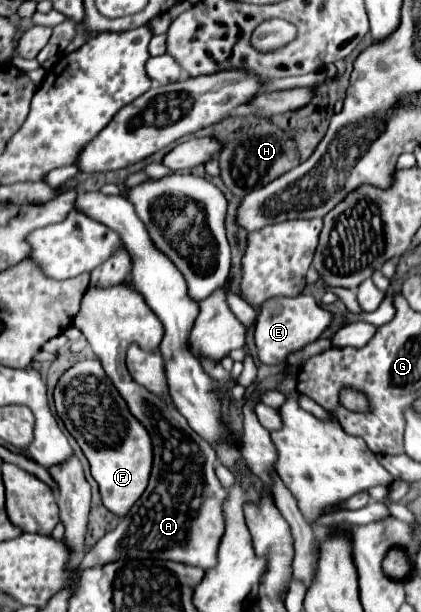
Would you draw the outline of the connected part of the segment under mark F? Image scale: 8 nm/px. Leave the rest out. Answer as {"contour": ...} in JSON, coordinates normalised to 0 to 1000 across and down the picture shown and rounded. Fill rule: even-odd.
{"contour":[[[238,588],[181,592],[143,614],[128,634],[128,667],[214,755],[214,771],[238,797],[242,824],[276,843],[304,840],[352,794],[361,725],[347,699],[314,683],[299,657],[252,618]]]}

